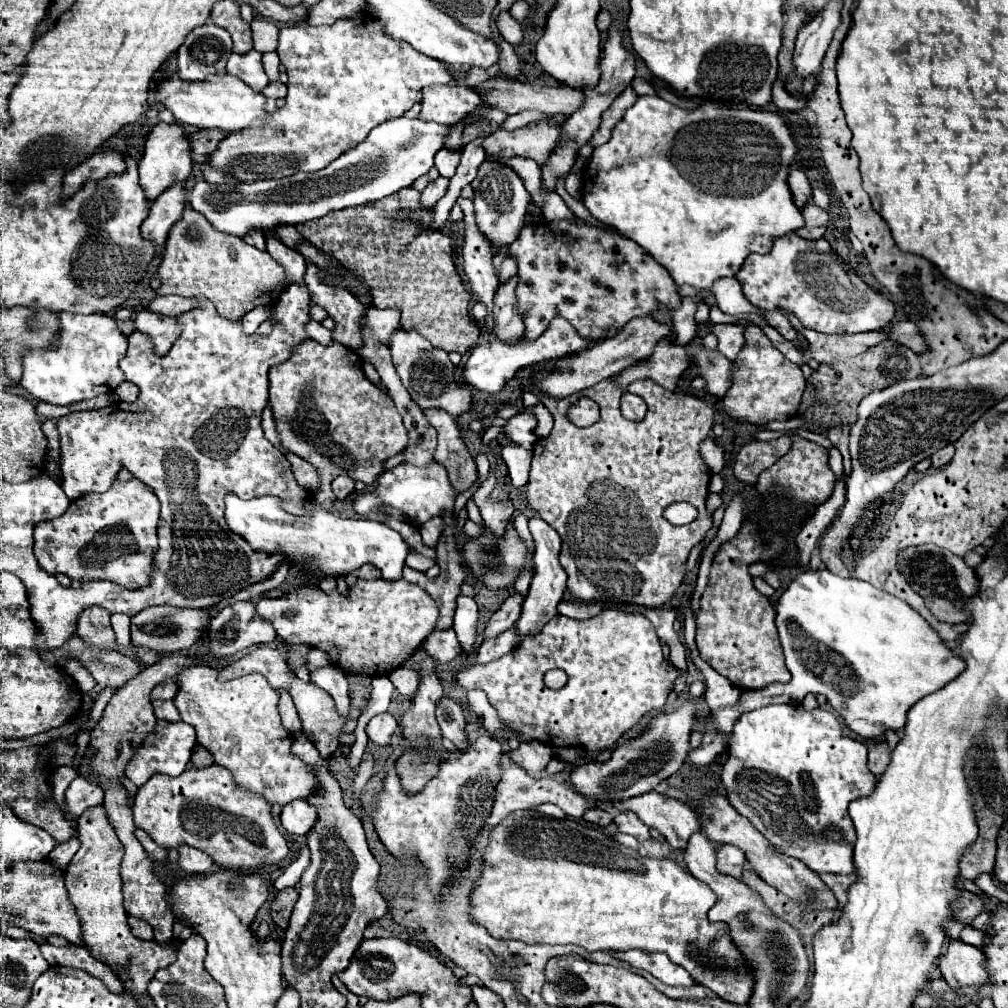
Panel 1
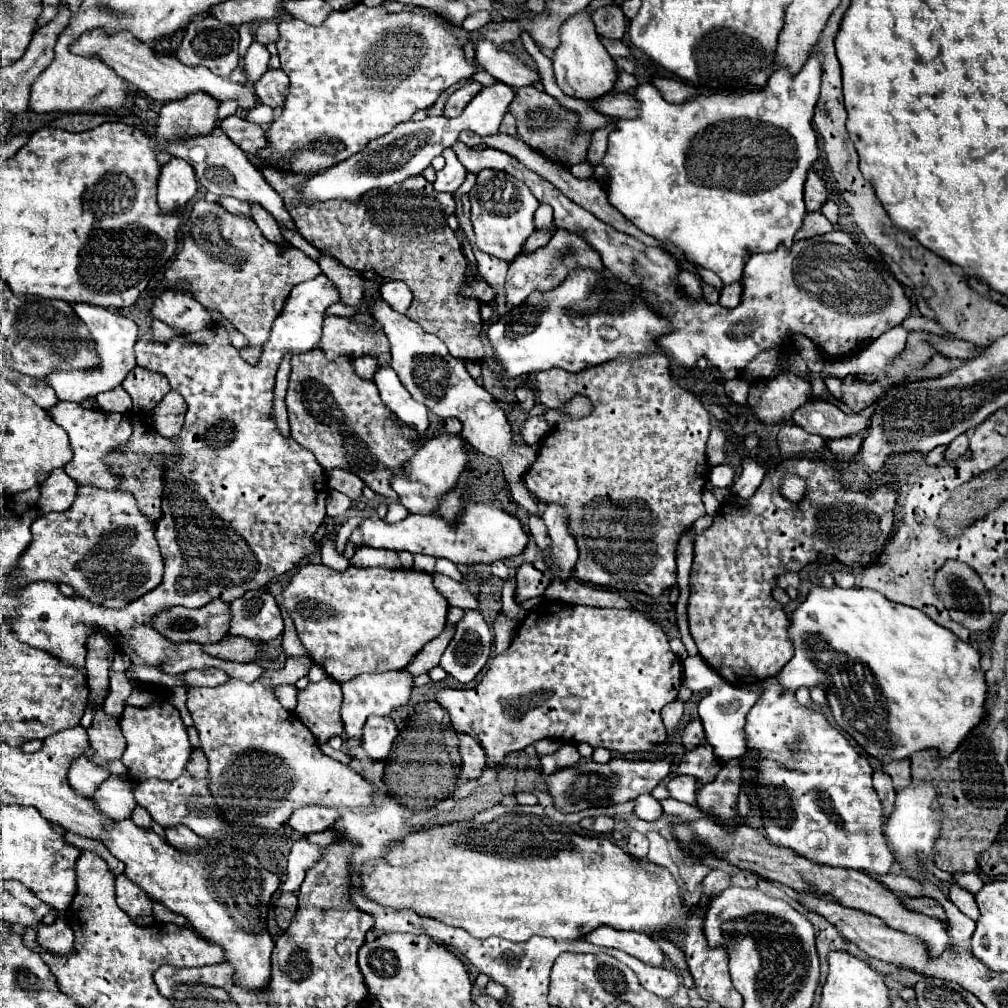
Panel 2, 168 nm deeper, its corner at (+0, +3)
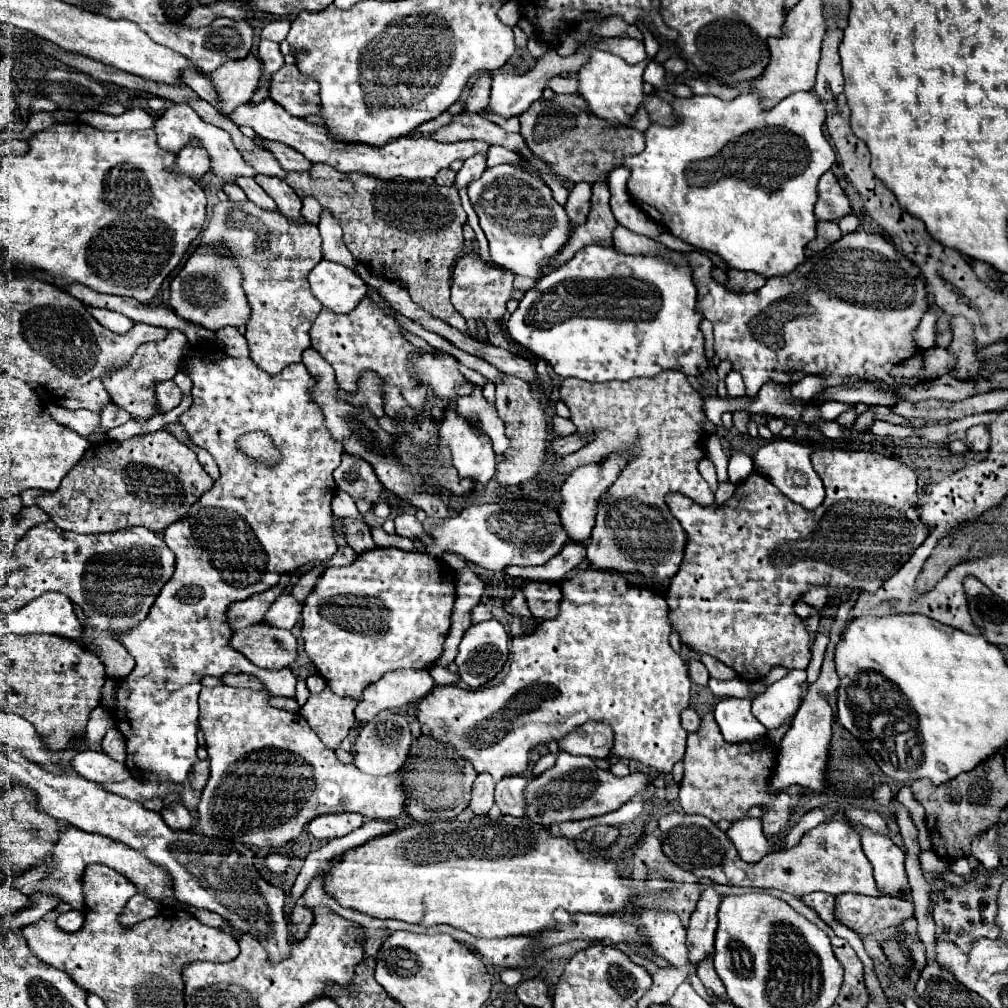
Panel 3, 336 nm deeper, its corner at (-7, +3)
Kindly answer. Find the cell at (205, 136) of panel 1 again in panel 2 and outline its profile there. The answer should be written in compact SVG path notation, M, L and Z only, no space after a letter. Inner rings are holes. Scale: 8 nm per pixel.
M237 115L223 119L215 129L221 129L243 153L255 153L265 145L263 129Z

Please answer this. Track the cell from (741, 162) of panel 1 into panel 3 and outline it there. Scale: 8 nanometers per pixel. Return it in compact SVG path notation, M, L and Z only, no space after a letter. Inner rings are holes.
M804 91L804 93L792 93L786 99L782 99L772 111L764 111L760 107L760 101L754 93L740 95L734 101L722 101L714 95L702 95L702 97L690 97L690 99L674 99L672 103L674 111L680 117L680 123L674 127L664 127L664 125L650 125L646 135L646 149L640 155L626 157L624 167L632 171L628 179L628 193L634 203L640 205L642 211L646 211L654 221L664 223L668 231L674 237L680 237L682 241L706 249L710 253L720 255L730 267L738 271L754 271L764 277L776 277L794 271L802 261L804 261L804 249L806 245L816 237L816 215L814 215L814 205L818 199L818 181L820 177L832 167L836 153L830 147L830 143L824 139L822 125L826 119L824 105L818 101L814 91Z

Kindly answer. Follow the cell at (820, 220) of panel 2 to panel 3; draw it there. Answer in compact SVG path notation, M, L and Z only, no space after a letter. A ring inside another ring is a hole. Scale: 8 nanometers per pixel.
M818 221L818 237L808 243L810 251L824 251L830 243L838 241L842 237L842 231L836 221Z

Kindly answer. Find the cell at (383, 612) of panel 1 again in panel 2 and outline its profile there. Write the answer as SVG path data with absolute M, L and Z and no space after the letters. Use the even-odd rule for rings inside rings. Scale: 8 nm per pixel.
M305 565L291 577L289 585L275 599L277 605L293 619L297 635L311 653L311 659L339 683L349 681L361 673L405 669L425 643L441 635L447 623L449 607L447 599L433 587L429 573L387 567L349 567L347 571L337 573L325 565Z

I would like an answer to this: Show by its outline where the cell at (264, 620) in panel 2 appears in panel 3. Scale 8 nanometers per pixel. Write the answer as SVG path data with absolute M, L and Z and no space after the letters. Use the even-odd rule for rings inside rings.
M284 593L276 599L276 603L268 609L264 623L274 625L274 627L282 627L282 629L292 629L302 613L302 603L292 597L290 593Z

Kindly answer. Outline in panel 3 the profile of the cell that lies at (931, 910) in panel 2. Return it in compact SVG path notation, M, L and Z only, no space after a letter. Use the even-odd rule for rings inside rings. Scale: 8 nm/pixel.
M844 893L836 897L836 921L856 931L860 937L882 933L896 927L904 919L914 917L914 903L900 897L868 897L860 893Z

